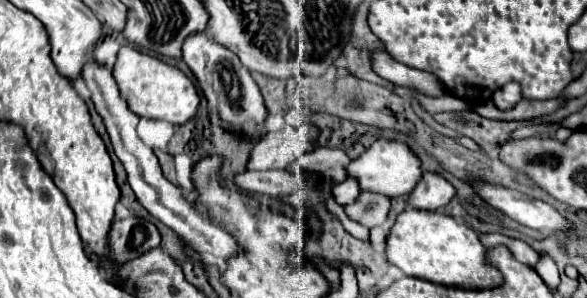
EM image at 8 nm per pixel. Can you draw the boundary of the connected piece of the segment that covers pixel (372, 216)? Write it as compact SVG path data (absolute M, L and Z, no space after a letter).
M360 191L354 203L344 205L344 211L352 221L358 221L360 225L370 229L374 225L382 225L388 219L390 197L372 191Z

